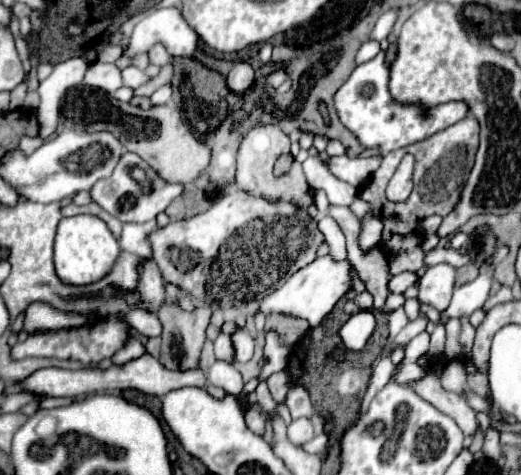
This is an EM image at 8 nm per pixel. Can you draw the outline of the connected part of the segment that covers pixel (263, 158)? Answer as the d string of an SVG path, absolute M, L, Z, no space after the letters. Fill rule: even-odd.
M256 125L252 131L246 133L238 149L238 171L236 171L238 187L250 193L252 197L266 197L268 201L290 201L300 209L308 209L310 205L314 205L314 195L306 183L302 165L298 161L294 161L290 173L284 177L274 177L272 173L274 161L288 151L290 151L290 139L276 125Z

